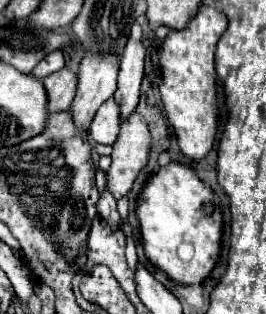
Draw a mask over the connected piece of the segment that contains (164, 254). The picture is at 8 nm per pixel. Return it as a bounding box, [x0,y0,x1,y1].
[136,162,222,284]

